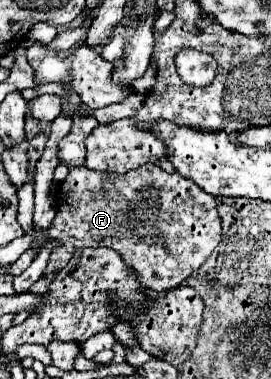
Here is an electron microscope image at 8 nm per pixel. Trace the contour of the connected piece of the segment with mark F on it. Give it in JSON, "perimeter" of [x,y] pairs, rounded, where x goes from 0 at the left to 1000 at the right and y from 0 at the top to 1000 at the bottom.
{"perimeter":[[[565,430],[402,472],[314,435],[269,441],[218,488],[203,546],[210,567],[173,620],[181,631],[218,631],[218,646],[188,662],[159,731],[225,715],[262,678],[262,657],[365,646],[439,662],[469,704],[513,726],[528,757],[594,773],[661,757],[815,636],[793,520],[742,504],[705,472],[661,456],[609,456]]]}

